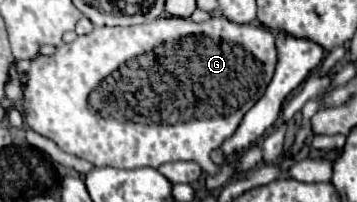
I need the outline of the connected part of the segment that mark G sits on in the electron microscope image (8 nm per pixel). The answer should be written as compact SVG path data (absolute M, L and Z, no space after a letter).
M213 16L207 22L195 24L191 18L157 18L153 22L145 22L139 26L115 26L115 28L93 28L93 32L85 36L77 36L71 44L63 44L55 50L53 56L35 56L31 60L31 72L27 72L27 82L23 90L23 110L25 110L25 124L35 130L37 134L53 140L63 152L79 156L93 166L115 166L115 168L141 168L151 166L159 168L165 162L197 162L206 173L215 174L217 166L211 162L211 152L219 148L227 138L231 138L241 124L247 110L251 110L257 100L263 96L267 84L273 78L273 70L277 64L277 52L275 52L275 35L265 26L255 24L235 24L223 16Z

